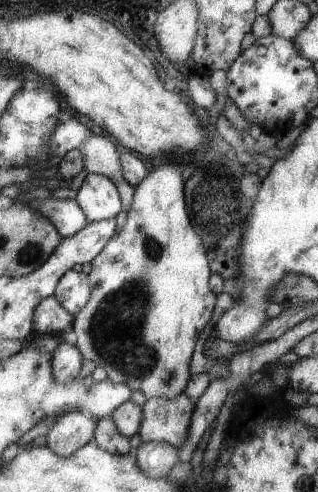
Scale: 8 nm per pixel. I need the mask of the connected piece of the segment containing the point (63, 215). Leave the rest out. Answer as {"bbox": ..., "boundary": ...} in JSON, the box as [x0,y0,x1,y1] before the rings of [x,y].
{"bbox":[28,198,89,238],"boundary":[[[46,198],[32,200],[28,205],[55,224],[59,234],[64,238],[78,233],[89,222],[84,210],[75,199]]]}

